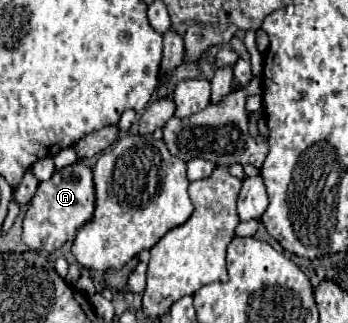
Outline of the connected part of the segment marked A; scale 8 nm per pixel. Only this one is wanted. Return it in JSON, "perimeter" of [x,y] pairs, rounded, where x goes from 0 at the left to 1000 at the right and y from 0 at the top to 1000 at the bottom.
{"perimeter":[[[230,492],[184,523],[167,523],[138,560],[109,573],[63,690],[63,746],[86,771],[126,771],[138,783],[172,771],[190,746],[213,746],[230,703],[264,684],[276,647],[270,536]]]}

